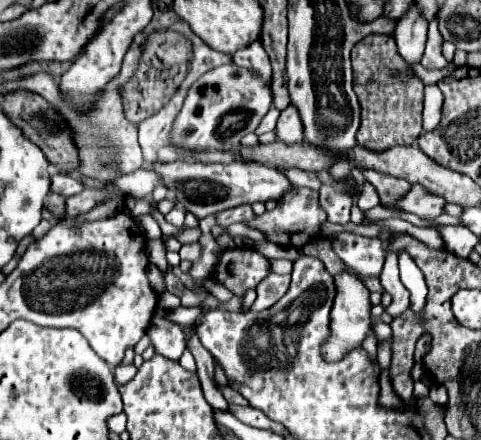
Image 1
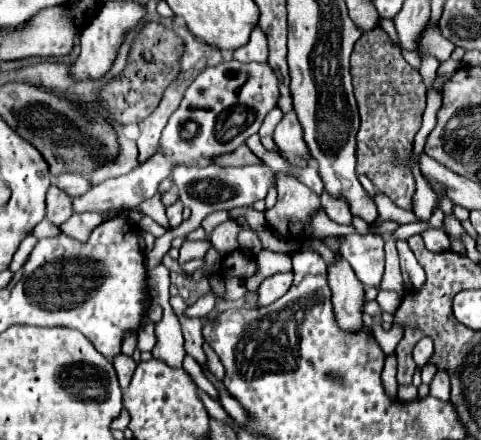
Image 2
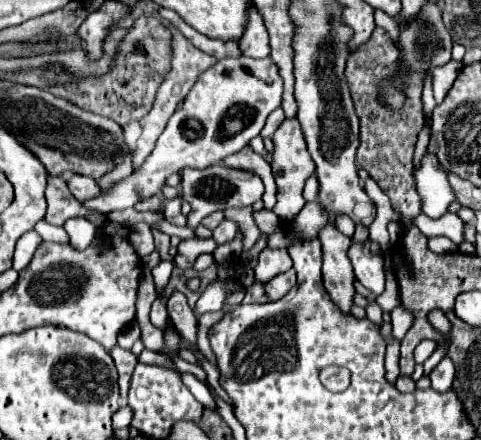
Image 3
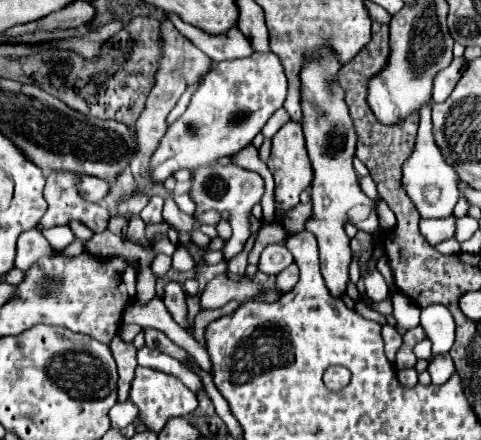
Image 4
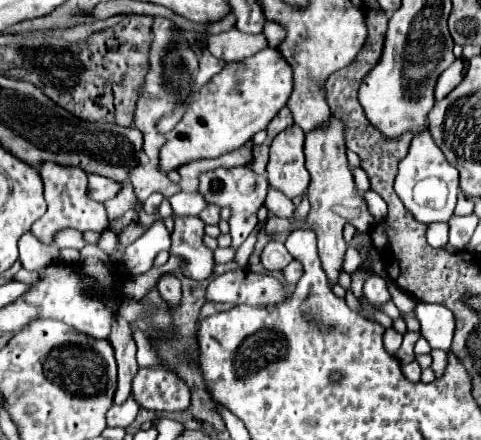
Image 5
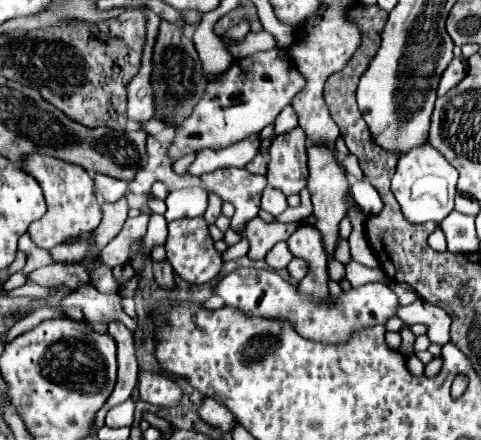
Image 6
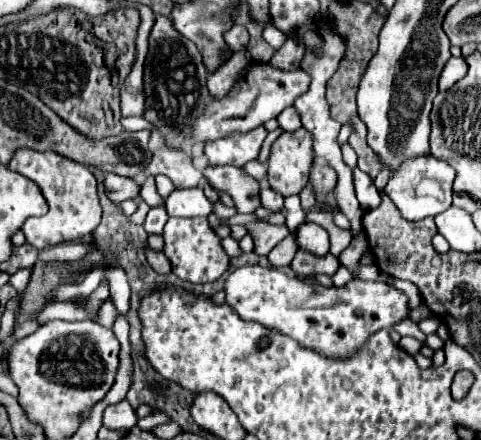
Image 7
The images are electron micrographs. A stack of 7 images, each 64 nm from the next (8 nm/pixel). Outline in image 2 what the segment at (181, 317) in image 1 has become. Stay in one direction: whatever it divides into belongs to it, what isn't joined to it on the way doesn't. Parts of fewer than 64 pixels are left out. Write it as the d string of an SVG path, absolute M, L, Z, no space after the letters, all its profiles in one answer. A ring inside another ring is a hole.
M210 290L196 304L188 306L188 316L192 316L192 318L206 318L216 308L216 300L218 300L218 294L214 290Z

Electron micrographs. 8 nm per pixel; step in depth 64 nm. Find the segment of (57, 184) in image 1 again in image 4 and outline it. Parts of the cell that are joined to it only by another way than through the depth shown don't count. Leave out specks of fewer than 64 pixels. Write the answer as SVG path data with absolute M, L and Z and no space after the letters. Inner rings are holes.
M82 176L80 182L80 194L88 202L100 202L110 192L110 182L96 178L96 176Z

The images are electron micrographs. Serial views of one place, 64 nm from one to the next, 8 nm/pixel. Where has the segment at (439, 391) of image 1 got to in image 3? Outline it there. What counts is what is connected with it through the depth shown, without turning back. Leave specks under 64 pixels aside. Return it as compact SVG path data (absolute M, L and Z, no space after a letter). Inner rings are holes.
M448 356L442 358L440 364L432 370L430 380L432 380L432 388L434 390L448 390L452 386L452 380L454 380L454 364L452 364L452 360Z

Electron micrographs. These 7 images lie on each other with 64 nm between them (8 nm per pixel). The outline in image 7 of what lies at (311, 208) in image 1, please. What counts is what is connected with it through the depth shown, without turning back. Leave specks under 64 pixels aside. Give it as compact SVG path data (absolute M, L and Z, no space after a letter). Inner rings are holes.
M304 128L296 132L284 132L270 150L268 182L284 198L300 194L308 184L310 168L314 162L312 134Z

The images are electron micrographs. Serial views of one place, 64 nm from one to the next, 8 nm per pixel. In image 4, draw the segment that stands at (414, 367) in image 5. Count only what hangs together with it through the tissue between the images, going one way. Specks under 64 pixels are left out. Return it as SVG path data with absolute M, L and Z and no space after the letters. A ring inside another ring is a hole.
M415 368L399 370L397 376L400 383L404 384L404 386L414 387L418 383L418 373Z

